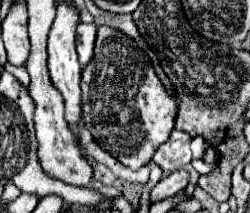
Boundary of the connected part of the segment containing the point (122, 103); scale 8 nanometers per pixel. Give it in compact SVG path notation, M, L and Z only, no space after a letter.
M98 27L94 57L82 69L82 121L96 143L120 163L138 171L148 165L156 147L168 141L178 101L158 79L148 55L134 39L112 27Z

